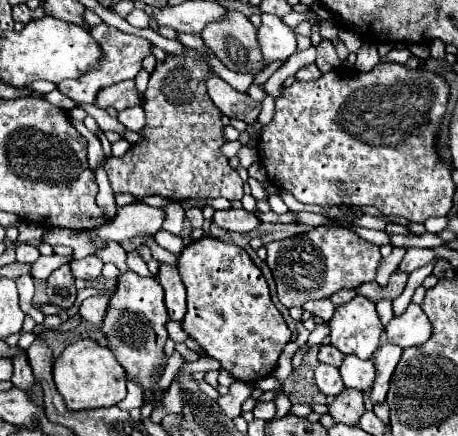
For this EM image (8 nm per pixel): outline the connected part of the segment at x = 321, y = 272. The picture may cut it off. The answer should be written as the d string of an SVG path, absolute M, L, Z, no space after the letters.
M319 226L301 236L269 242L265 248L267 266L271 268L277 284L277 296L287 308L301 306L309 300L329 298L341 288L359 288L361 284L375 280L375 270L381 262L379 246L363 240L343 226Z

